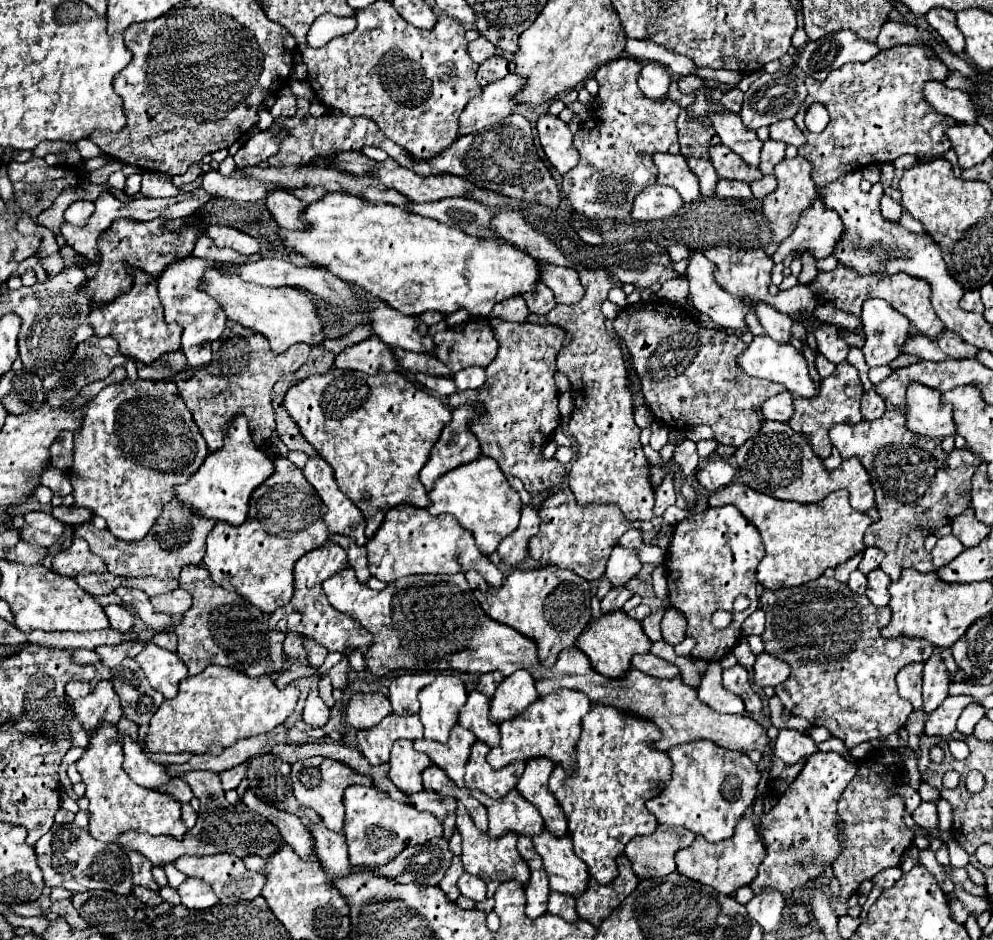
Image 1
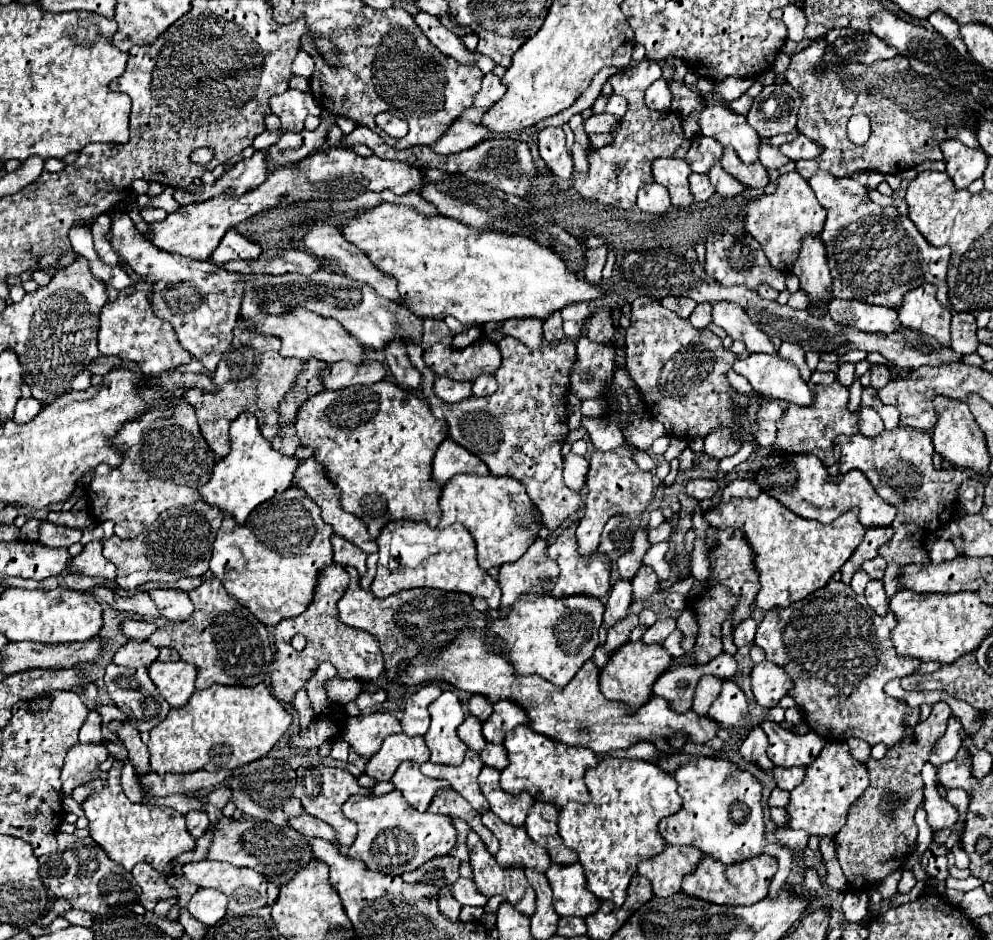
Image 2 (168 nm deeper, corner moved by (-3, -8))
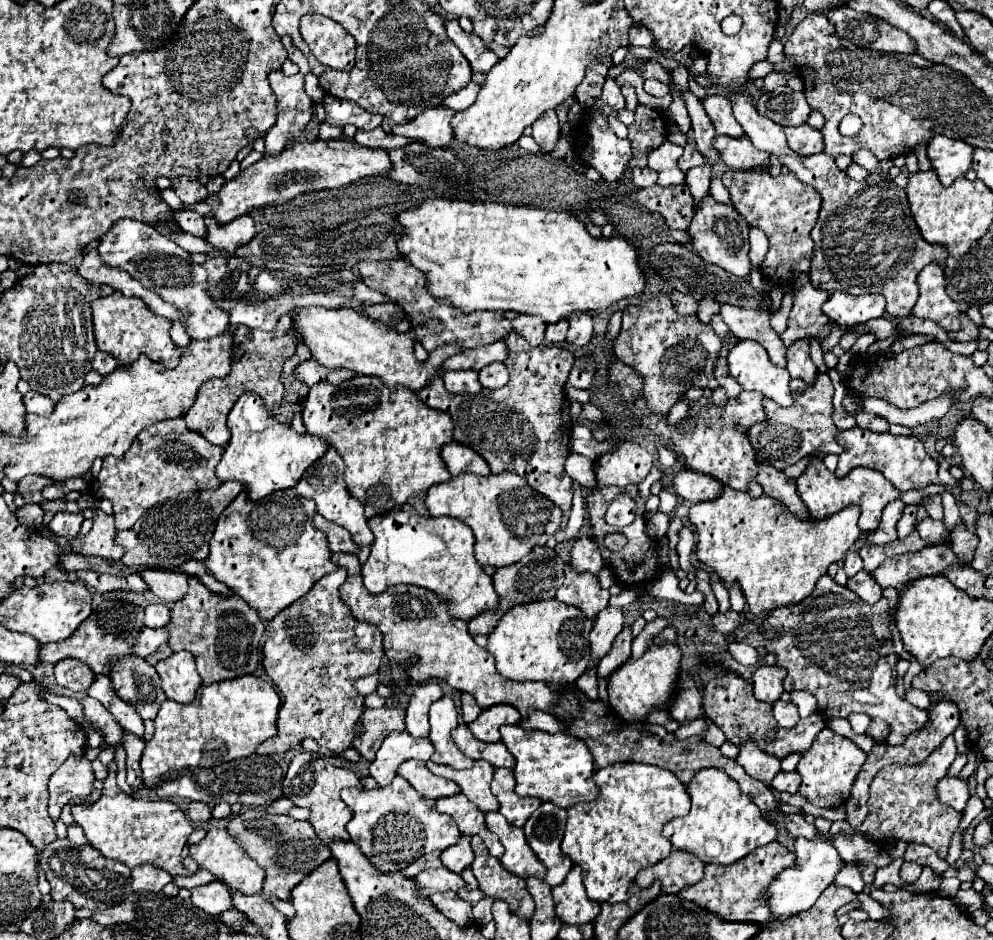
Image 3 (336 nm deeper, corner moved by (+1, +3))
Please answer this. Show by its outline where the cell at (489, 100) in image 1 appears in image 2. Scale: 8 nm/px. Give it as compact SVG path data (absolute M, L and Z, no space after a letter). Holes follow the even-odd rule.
M469 108L465 110L443 134L441 138L431 146L433 152L449 156L467 148L473 148L475 144L479 144L483 138L489 136L489 130L483 128L481 118L485 112L481 112L479 108Z

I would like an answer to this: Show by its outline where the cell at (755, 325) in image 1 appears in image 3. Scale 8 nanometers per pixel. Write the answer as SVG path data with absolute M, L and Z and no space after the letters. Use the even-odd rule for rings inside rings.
M801 273L793 281L795 303L789 315L789 327L781 333L781 341L791 345L797 339L823 339L829 335L829 317L823 313L823 303L827 301L829 293L817 289L811 283L809 273Z

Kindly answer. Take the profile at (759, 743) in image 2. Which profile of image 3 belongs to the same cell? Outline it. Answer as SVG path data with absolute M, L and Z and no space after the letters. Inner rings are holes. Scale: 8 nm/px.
M749 737L745 739L745 743L741 745L741 751L737 755L737 763L753 777L759 779L763 783L771 783L771 779L775 777L775 773L781 769L779 767L779 759L775 759L773 755L761 751L757 747L757 743Z

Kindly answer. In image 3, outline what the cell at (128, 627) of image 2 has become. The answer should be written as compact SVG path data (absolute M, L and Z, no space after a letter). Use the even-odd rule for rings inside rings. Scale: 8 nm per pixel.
M151 603L145 607L145 625L147 627L163 627L169 621L169 607L165 603Z

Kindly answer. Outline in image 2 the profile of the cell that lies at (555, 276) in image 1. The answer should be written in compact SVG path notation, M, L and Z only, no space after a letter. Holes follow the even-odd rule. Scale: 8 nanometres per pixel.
M569 304L561 310L563 316L563 330L567 338L579 338L583 334L583 324L589 316L587 304Z

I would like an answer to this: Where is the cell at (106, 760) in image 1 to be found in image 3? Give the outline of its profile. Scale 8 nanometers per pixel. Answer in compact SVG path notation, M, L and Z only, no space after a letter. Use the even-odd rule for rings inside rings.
M115 761L109 763L107 769L109 775L103 781L101 797L91 805L71 805L71 813L83 827L89 843L99 849L103 857L117 859L129 869L143 863L153 863L171 875L191 875L181 863L181 851L187 845L189 835L193 833L193 825L185 817L185 813L171 801L131 799L115 783Z

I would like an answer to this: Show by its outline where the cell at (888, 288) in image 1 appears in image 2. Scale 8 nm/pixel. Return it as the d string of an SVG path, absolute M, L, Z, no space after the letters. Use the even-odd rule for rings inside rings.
M923 284L917 290L911 290L905 294L905 300L901 304L899 320L905 328L925 332L933 338L937 338L943 346L951 346L951 308L939 304L937 300L937 288L933 284Z

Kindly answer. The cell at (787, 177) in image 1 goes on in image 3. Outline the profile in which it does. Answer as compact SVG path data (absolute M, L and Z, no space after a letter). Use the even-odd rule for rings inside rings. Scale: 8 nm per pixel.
M727 171L721 179L731 193L737 213L769 237L769 251L761 265L765 279L773 285L787 285L799 273L807 273L813 257L811 229L819 215L821 195L813 187L797 181L793 173L771 177L767 171Z

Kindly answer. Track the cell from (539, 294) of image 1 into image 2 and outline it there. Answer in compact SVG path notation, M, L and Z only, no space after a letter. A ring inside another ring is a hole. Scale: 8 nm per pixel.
M555 312L553 316L549 316L549 320L543 322L543 330L545 330L545 340L547 342L559 342L559 340L563 340L565 334L563 334L561 314Z

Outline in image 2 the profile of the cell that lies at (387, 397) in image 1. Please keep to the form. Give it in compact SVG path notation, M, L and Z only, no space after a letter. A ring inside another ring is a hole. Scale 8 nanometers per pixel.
M381 380L381 382L375 382L375 384L369 384L369 386L357 386L357 388L343 388L343 390L323 390L319 394L315 394L313 398L309 398L301 410L297 412L297 436L301 438L303 444L307 444L309 448L313 448L313 456L319 464L325 466L329 478L339 486L341 490L341 504L343 504L343 510L361 518L367 528L369 528L369 536L371 538L377 538L377 534L381 532L381 528L385 526L385 522L391 522L391 520L401 520L401 518L407 518L407 520L423 520L427 522L429 526L437 526L439 524L439 516L441 516L441 510L439 510L439 496L441 496L441 484L433 482L431 478L431 462L433 462L433 456L435 456L435 450L439 448L439 444L449 436L449 426L445 424L445 420L439 420L431 414L431 408L429 404L425 404L425 400L417 398L415 394L411 392L405 392L403 388L395 386L393 382L387 382L387 380Z

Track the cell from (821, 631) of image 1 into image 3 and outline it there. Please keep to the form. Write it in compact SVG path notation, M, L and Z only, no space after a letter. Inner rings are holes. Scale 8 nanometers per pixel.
M823 575L817 581L813 593L805 597L805 601L769 611L761 627L765 631L773 629L779 635L775 639L769 639L765 633L761 633L761 637L765 641L765 651L777 657L775 665L787 669L787 677L783 681L787 693L793 689L805 689L813 693L817 699L819 715L823 719L847 717L851 713L867 713L871 719L883 719L889 725L889 737L885 739L885 743L899 745L911 731L917 731L927 723L929 713L913 707L909 701L897 697L895 693L895 663L899 661L899 655L893 651L893 637L889 625L891 609L885 597L881 597L875 605L865 605L865 601L861 601L861 597L857 597L851 589L835 583L831 575Z

